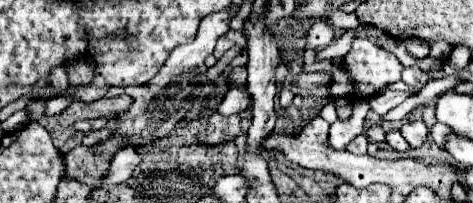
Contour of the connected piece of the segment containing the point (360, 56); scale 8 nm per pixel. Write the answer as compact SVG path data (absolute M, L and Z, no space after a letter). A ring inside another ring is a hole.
M355 38L341 62L341 70L351 78L353 94L359 94L359 100L371 100L401 78L403 64L393 52L387 52L369 40Z

